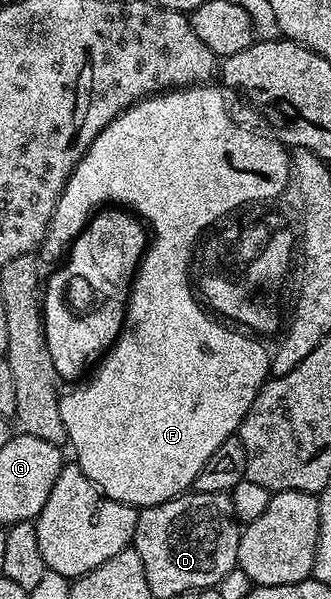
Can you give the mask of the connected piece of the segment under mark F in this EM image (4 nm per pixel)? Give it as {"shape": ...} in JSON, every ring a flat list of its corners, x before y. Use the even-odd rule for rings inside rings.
{"shape":[[211,83,193,85,189,89,173,89,145,97,125,110,120,117,110,121,101,131,101,135,97,135,97,139,93,139,93,143,85,151,85,155,79,160,75,170,69,175,69,179,65,183,65,191,61,191,61,199,57,199,53,219,49,223,47,234,41,246,42,252,66,254,72,240,86,228,87,222,90,221,96,210,108,203,114,203,116,206,126,207,128,210,134,211,146,222,153,234,149,241,149,248,139,263,134,284,131,286,123,327,114,342,116,347,121,347,121,351,109,351,112,355,117,355,113,359,111,373,119,373,119,375,111,381,89,379,80,389,75,389,72,393,64,392,59,398,61,423,65,423,67,441,69,446,71,445,72,451,75,452,74,460,81,467,83,474,99,488,103,496,136,507,160,505,169,499,178,497,180,493,188,492,194,486,201,467,205,467,205,463,209,463,209,455,213,455,213,451,217,451,217,447,221,447,221,443,225,443,225,439,238,434,240,423,245,419,249,407,253,407,253,399,257,399,257,391,261,391,261,387,268,381,271,373,272,354,269,349,267,353,266,348,268,346,262,340,254,341,253,338,246,337,243,333,234,333,233,330,226,329,225,326,227,325,222,320,212,316,197,300,197,293,193,288,193,277,191,281,193,268,188,264,187,252,189,251,189,239,195,238,196,231,203,229,203,224,206,221,211,221,211,216,224,213,227,210,227,203,233,203,237,197,243,197,247,193,253,193,253,197,257,197,261,193,261,187,269,185,269,183,283,189,283,180,285,179,285,159,282,158,283,142,278,139,270,141,269,138,262,137,261,134,254,133,253,130,246,129,243,125,238,125,227,114,227,105,223,102,224,90,222,88,219,88,220,90,214,89,213,86,214,84]]}

